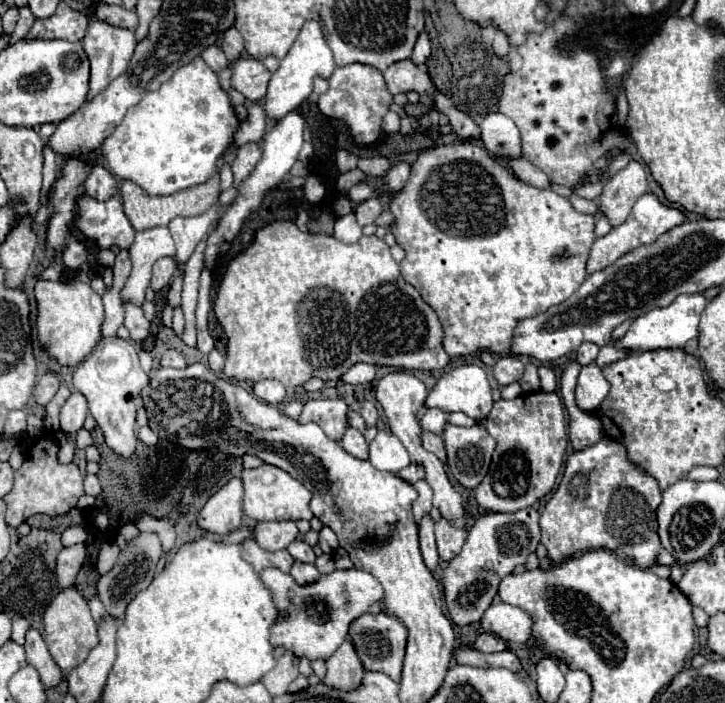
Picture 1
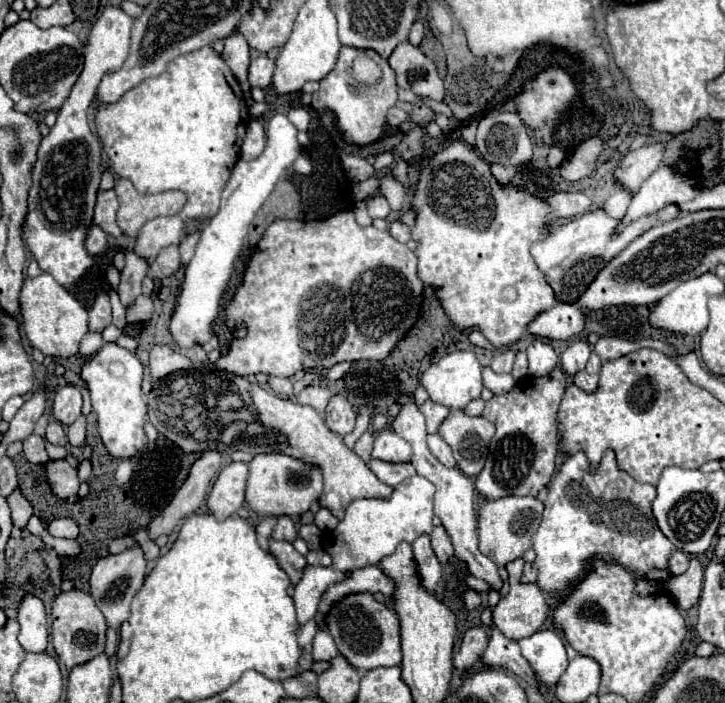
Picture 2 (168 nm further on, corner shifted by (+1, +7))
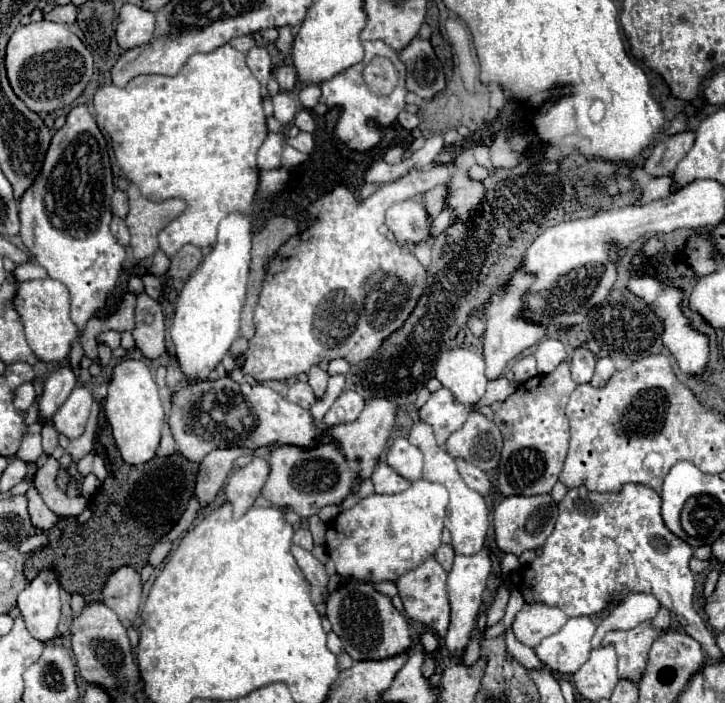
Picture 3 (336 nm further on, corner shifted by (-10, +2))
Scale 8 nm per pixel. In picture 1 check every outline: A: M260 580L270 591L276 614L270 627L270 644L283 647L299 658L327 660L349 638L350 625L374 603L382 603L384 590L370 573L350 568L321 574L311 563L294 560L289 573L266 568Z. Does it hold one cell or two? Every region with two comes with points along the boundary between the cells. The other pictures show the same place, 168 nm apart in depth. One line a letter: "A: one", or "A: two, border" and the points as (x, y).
A: two, border (290, 572), (289, 574), (298, 583), (311, 582), (321, 574)

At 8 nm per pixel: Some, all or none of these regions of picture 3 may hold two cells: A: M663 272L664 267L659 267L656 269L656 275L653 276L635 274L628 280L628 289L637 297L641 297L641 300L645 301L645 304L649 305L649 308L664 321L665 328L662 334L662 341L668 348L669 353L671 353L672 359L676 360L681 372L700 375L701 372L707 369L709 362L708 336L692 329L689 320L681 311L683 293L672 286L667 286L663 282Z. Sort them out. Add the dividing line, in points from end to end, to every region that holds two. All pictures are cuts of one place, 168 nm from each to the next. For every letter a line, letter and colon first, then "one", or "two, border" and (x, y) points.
A: one

